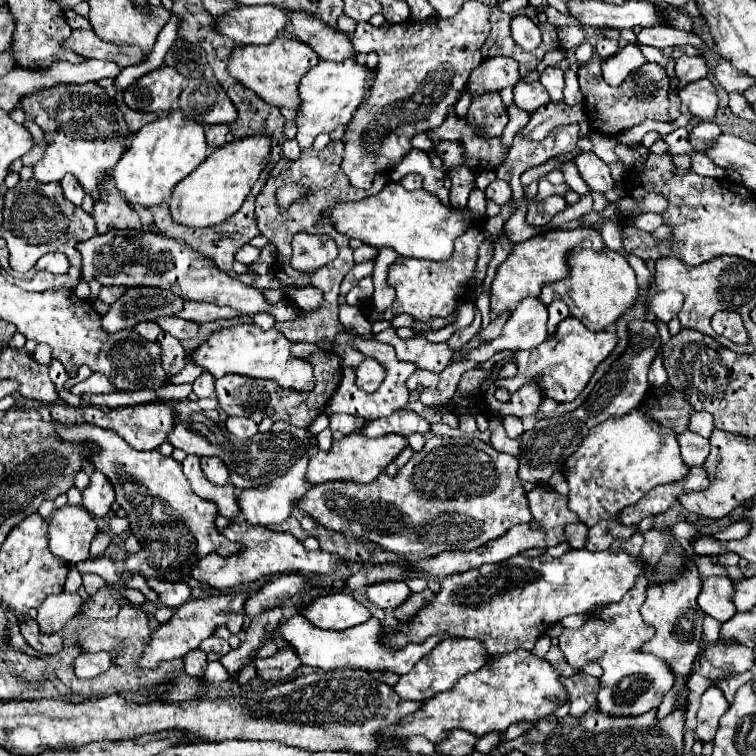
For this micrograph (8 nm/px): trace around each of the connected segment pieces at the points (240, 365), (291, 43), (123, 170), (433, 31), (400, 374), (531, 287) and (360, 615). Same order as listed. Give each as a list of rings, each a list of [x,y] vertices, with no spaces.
[[[242,323],[228,329],[220,329],[212,333],[202,345],[198,345],[190,359],[210,371],[214,377],[224,375],[246,375],[246,377],[260,377],[260,379],[272,379],[280,387],[296,389],[296,391],[312,391],[315,386],[313,368],[308,361],[288,357],[292,347],[292,341],[288,341],[280,331],[268,329],[262,331],[258,325]]]
[[[278,35],[270,45],[240,45],[234,47],[228,63],[228,73],[242,83],[244,87],[252,89],[260,99],[274,107],[286,107],[296,111],[300,105],[298,99],[298,83],[306,71],[312,69],[312,63],[318,63],[318,55],[314,49],[304,45],[298,39],[288,39],[286,35]]]
[[[172,111],[170,115],[144,125],[134,135],[132,145],[124,151],[124,155],[120,157],[120,161],[114,165],[112,179],[116,181],[116,189],[124,195],[124,199],[128,203],[142,205],[142,207],[154,207],[154,205],[160,205],[160,203],[168,201],[172,189],[176,187],[176,183],[180,183],[186,175],[190,175],[206,157],[208,157],[208,143],[206,143],[204,127],[200,123],[188,121],[182,115],[182,111]]]
[[[468,1],[462,5],[460,13],[456,13],[452,19],[440,19],[434,15],[426,21],[404,21],[398,25],[384,23],[380,27],[374,27],[370,23],[358,23],[351,37],[355,51],[364,55],[374,51],[378,53],[380,61],[376,67],[376,81],[372,85],[372,95],[360,109],[356,109],[346,129],[346,149],[342,169],[344,173],[348,173],[352,185],[368,189],[376,173],[392,171],[402,161],[402,157],[412,149],[410,139],[414,135],[430,131],[444,121],[448,107],[456,105],[456,101],[460,99],[462,87],[468,83],[468,75],[474,71],[476,65],[484,61],[480,49],[490,35],[490,15],[492,5]]]
[[[346,331],[340,333],[336,337],[338,343],[348,343],[352,345],[354,349],[358,349],[362,355],[368,355],[372,359],[376,359],[384,369],[386,369],[386,379],[382,381],[380,389],[376,393],[365,393],[356,384],[355,368],[344,367],[343,375],[340,381],[334,397],[328,401],[326,405],[326,413],[332,415],[332,413],[350,413],[350,415],[356,415],[356,417],[362,417],[362,419],[380,419],[380,417],[386,417],[386,415],[392,415],[392,411],[398,411],[402,409],[406,403],[408,403],[408,387],[406,387],[406,379],[418,369],[416,363],[404,363],[404,361],[398,361],[396,359],[396,353],[394,353],[394,347],[392,345],[386,345],[386,343],[378,343],[374,339],[360,339],[360,337],[350,337]]]
[[[580,227],[574,231],[548,231],[532,239],[526,239],[522,243],[514,243],[508,259],[496,271],[496,279],[492,283],[492,293],[490,293],[490,309],[496,315],[500,315],[506,309],[512,311],[524,297],[538,297],[540,289],[546,283],[564,279],[568,275],[566,255],[574,247],[590,247],[600,251],[604,249],[604,241],[598,231],[590,227]]]
[[[322,595],[298,611],[314,627],[324,631],[344,631],[370,619],[370,611],[352,595]]]

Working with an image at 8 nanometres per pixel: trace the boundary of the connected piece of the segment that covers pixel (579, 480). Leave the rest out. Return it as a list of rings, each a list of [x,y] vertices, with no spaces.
[[[644,405],[634,407],[630,413],[622,415],[622,417],[612,417],[604,423],[600,423],[598,427],[594,427],[582,441],[580,449],[576,449],[568,461],[564,463],[562,469],[564,477],[568,479],[568,507],[578,515],[578,519],[588,525],[594,527],[598,521],[602,519],[616,519],[616,515],[632,505],[638,503],[650,489],[654,489],[656,485],[666,485],[666,483],[674,483],[686,477],[688,467],[684,465],[682,457],[680,457],[680,447],[676,441],[676,433],[660,423],[656,423],[654,419],[648,419],[648,413],[644,411]]]

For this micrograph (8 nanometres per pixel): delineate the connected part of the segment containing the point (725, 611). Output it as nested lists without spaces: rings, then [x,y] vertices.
[[[708,577],[704,579],[702,591],[698,595],[698,605],[704,613],[716,621],[728,621],[736,615],[732,603],[732,581],[728,577]]]

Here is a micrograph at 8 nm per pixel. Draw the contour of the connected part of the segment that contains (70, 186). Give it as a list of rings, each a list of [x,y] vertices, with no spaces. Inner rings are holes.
[[[66,175],[62,181],[62,189],[64,189],[64,195],[66,199],[70,199],[74,205],[82,205],[82,199],[84,199],[84,189],[80,187],[78,179],[74,175]]]

